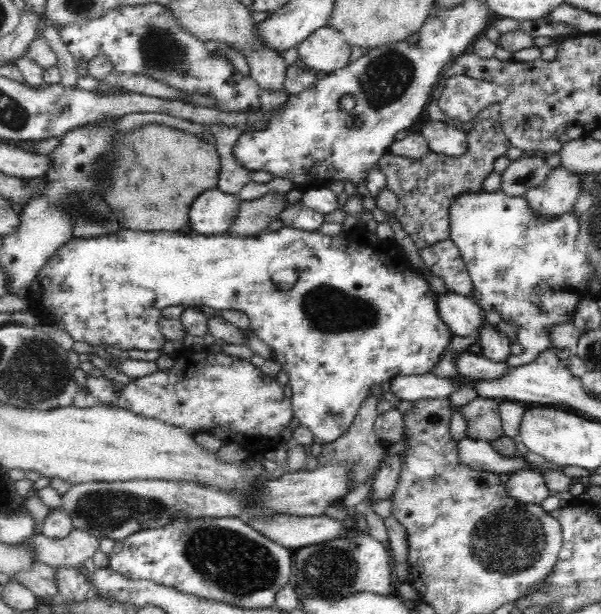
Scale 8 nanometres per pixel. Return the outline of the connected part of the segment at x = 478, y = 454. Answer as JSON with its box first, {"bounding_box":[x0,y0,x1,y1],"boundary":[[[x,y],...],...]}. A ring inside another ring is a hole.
{"bounding_box":[459,437,554,476],"boundary":[[[468,437],[459,442],[460,463],[478,471],[485,471],[498,476],[516,474],[520,470],[536,470],[541,476],[548,474],[548,472],[554,472],[554,470],[528,463],[524,457],[505,458],[497,454],[491,444],[484,440],[471,440]]]}

